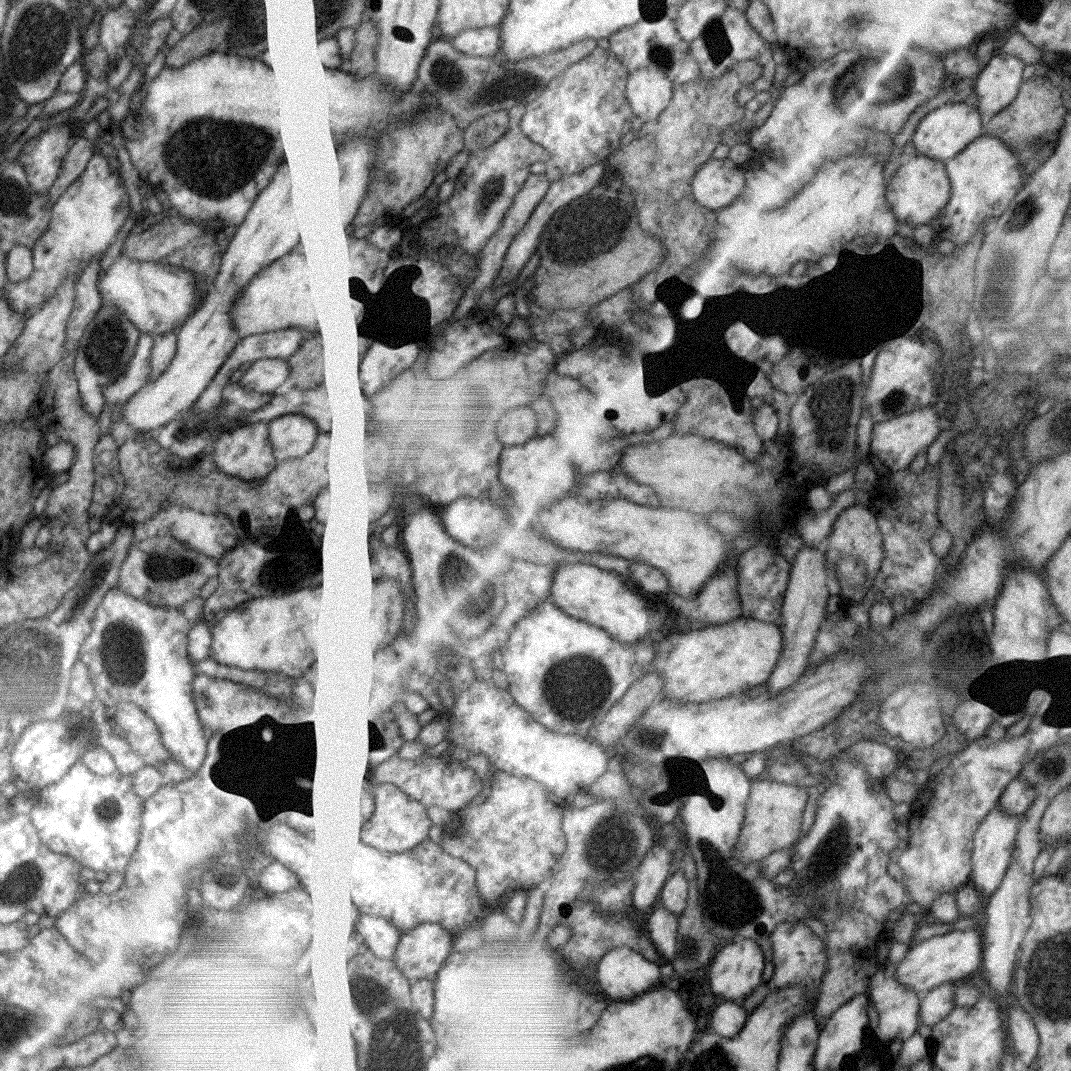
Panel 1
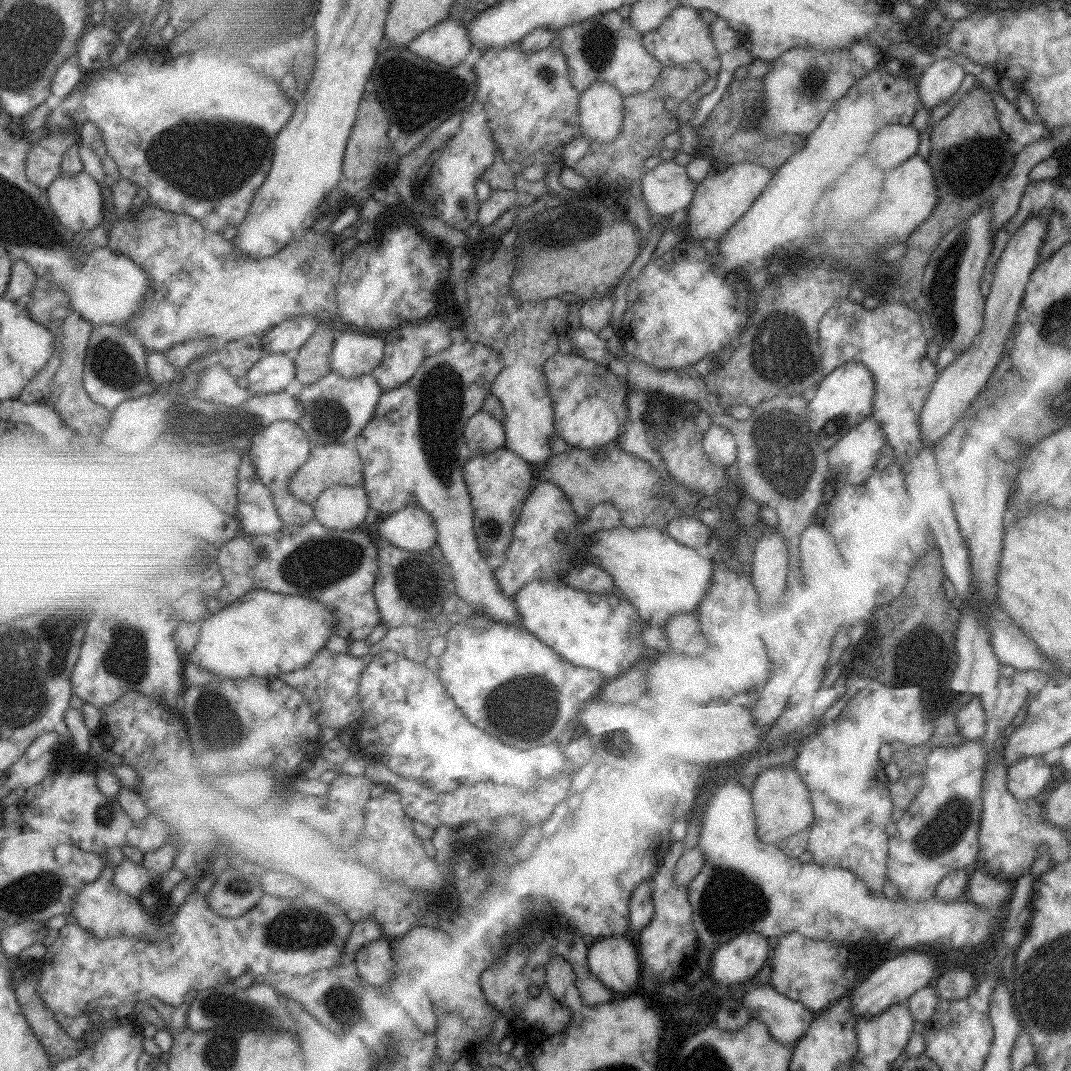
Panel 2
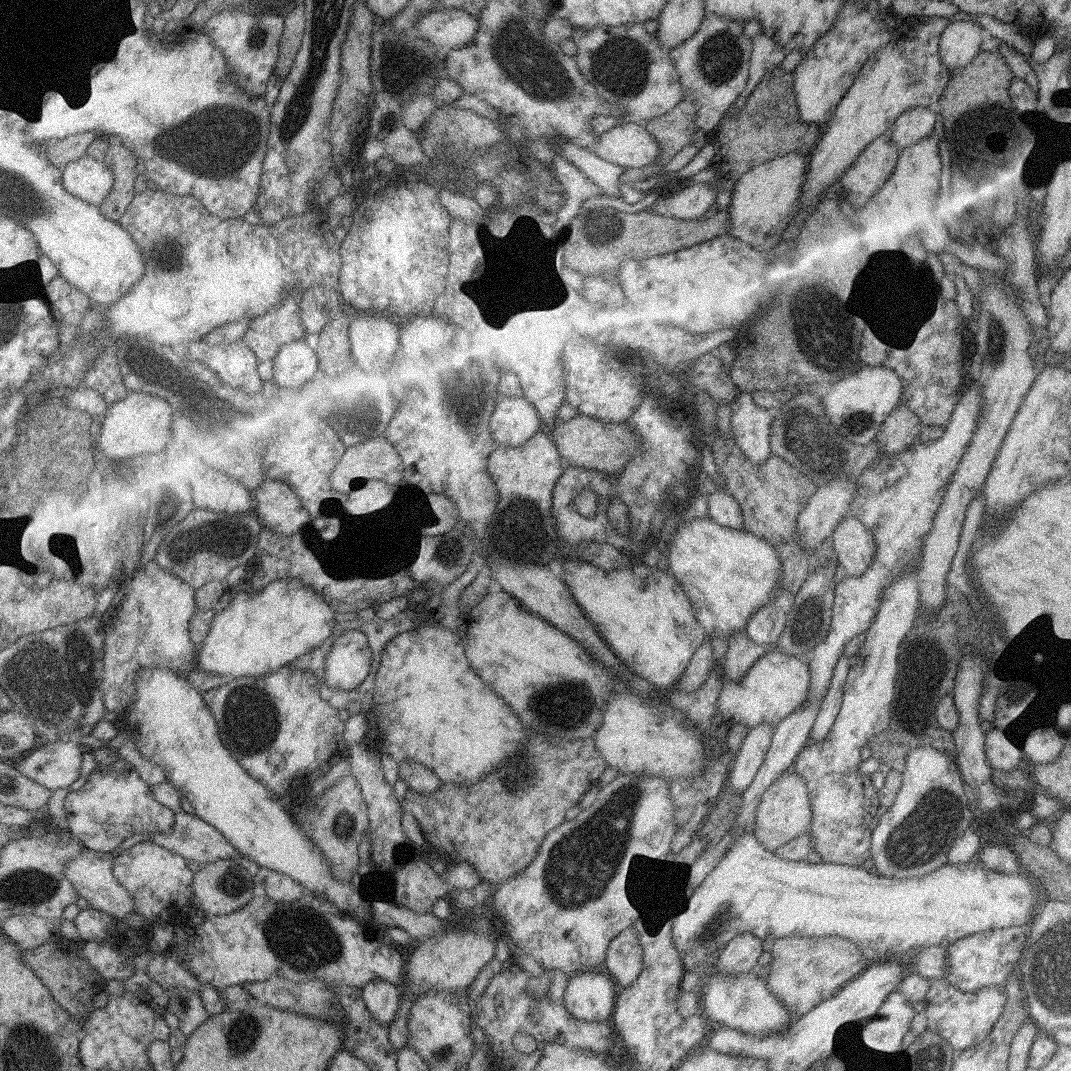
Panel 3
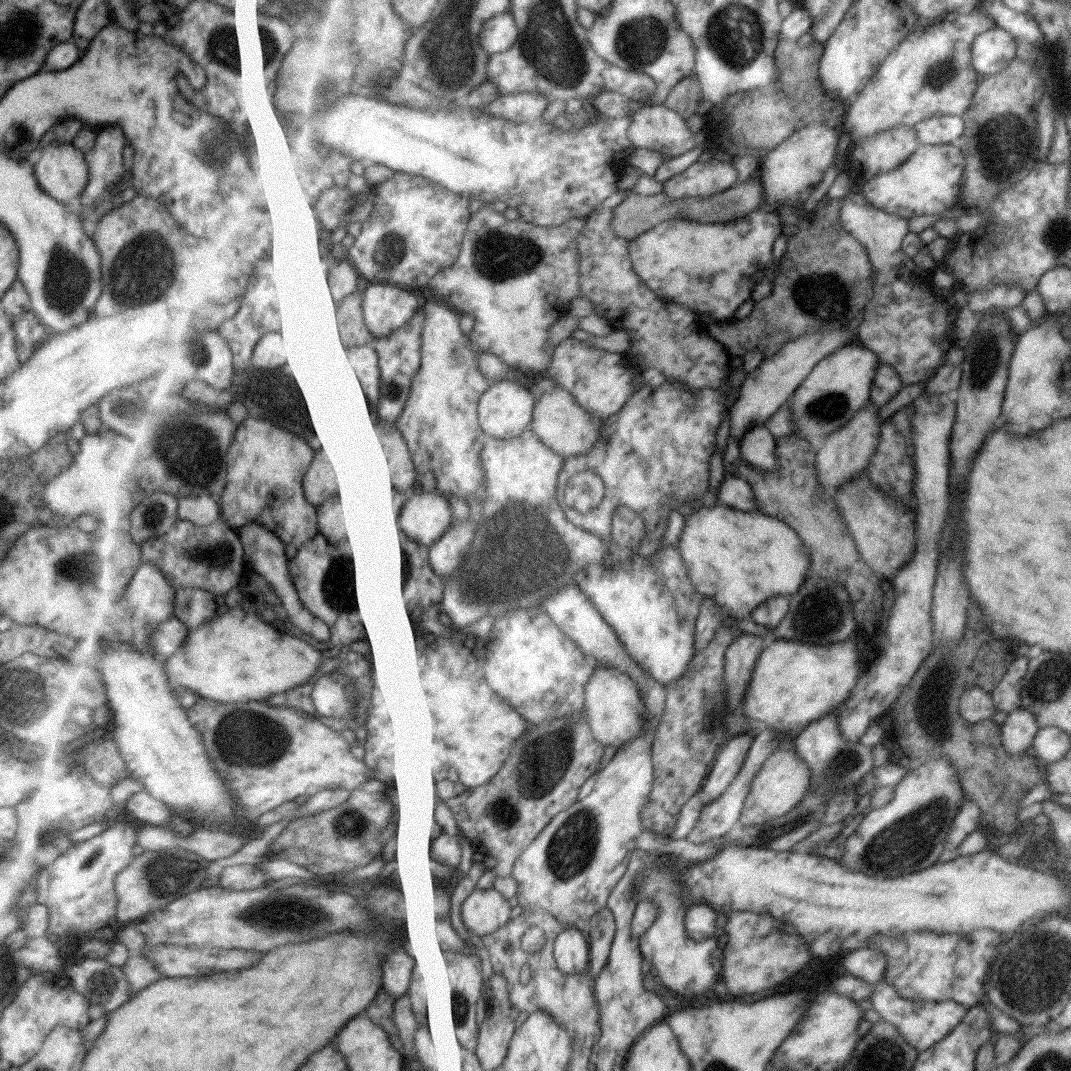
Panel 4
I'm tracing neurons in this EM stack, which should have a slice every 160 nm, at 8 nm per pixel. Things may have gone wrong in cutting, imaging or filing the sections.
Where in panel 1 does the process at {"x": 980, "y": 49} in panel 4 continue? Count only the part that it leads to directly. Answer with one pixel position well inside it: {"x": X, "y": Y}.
{"x": 998, "y": 87}

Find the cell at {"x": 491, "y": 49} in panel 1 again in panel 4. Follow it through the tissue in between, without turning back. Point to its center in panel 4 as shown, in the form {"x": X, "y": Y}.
{"x": 502, "y": 33}

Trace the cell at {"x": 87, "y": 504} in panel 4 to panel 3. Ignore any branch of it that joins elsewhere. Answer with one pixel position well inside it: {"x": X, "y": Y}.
{"x": 143, "y": 423}

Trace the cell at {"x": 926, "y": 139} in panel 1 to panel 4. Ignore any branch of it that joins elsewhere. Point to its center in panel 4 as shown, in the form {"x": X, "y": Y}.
{"x": 938, "y": 130}

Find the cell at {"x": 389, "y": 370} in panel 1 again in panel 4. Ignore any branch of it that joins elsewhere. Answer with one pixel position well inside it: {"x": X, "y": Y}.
{"x": 386, "y": 308}

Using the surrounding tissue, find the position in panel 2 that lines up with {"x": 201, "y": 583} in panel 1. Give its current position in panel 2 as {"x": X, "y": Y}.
{"x": 206, "y": 586}

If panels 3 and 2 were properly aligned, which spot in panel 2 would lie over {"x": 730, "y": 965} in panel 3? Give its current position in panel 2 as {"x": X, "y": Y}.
{"x": 740, "y": 949}

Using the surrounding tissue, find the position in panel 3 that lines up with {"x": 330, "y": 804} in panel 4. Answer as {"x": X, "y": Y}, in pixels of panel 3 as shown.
{"x": 326, "y": 797}

